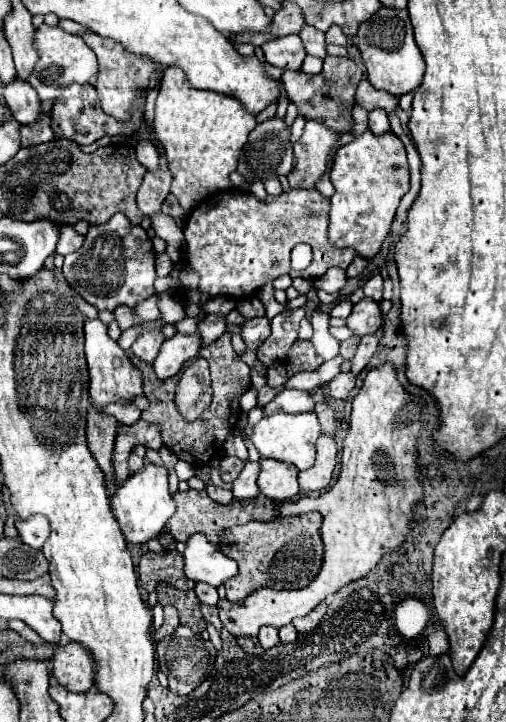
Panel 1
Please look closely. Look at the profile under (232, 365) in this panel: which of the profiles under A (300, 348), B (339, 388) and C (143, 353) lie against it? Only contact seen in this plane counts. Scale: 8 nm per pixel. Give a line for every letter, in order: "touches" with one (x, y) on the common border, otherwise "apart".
A: apart
B: apart
C: touches (140, 358)

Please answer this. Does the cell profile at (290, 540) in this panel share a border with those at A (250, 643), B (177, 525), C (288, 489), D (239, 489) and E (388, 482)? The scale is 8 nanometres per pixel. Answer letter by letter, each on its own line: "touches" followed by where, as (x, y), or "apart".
A: apart
B: touches (247, 523)
C: apart
D: apart
E: touches (303, 585)

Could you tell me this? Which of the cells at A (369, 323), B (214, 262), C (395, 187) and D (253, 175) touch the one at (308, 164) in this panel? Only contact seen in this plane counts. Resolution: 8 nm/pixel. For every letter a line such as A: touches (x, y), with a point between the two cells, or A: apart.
A: apart
B: touches (303, 189)
C: touches (331, 157)
D: touches (293, 158)

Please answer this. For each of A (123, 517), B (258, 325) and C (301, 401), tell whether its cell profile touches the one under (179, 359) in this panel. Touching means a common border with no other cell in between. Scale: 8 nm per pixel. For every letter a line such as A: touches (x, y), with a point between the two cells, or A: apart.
A: apart
B: apart
C: apart

